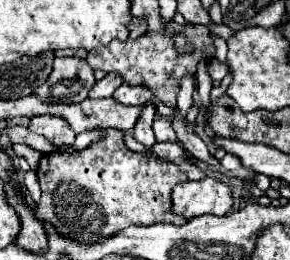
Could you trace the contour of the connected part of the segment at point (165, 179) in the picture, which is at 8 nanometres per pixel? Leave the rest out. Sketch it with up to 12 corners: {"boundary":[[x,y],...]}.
{"boundary":[[123,133],[43,155],[37,217],[79,243],[187,223],[187,175]]}

